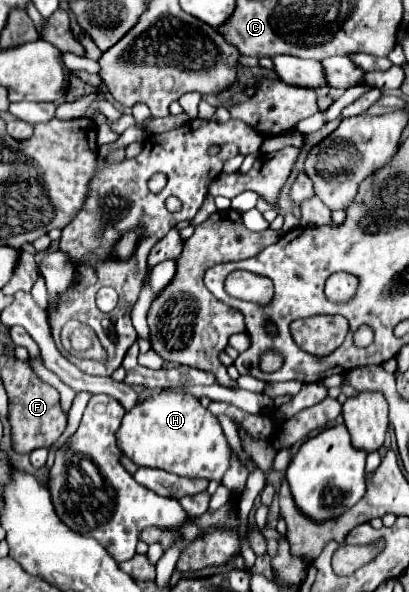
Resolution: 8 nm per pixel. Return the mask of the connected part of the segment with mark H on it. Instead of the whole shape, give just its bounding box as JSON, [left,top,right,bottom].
[117,393,231,481]

